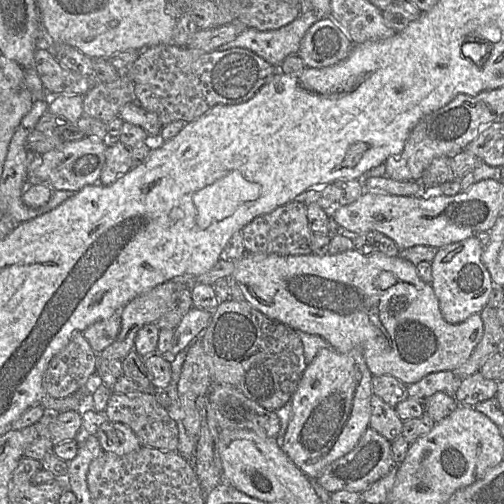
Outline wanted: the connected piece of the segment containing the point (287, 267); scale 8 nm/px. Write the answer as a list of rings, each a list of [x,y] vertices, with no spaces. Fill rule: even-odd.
[[[356,249],[335,255],[245,253],[235,261],[231,277],[238,284],[245,301],[268,318],[293,330],[318,335],[340,353],[359,349],[373,376],[391,375],[406,385],[414,384],[430,373],[454,371],[467,361],[484,334],[480,314],[472,314],[459,324],[448,323],[442,316],[431,284],[419,277],[415,264],[398,255],[387,256],[381,252],[364,254]],[[382,272],[389,272],[395,278],[395,283],[384,290],[374,285]]]

